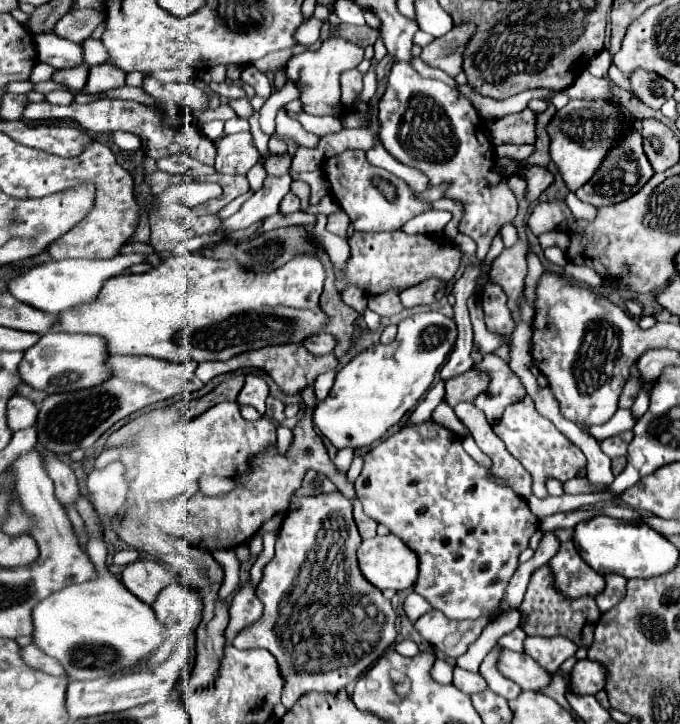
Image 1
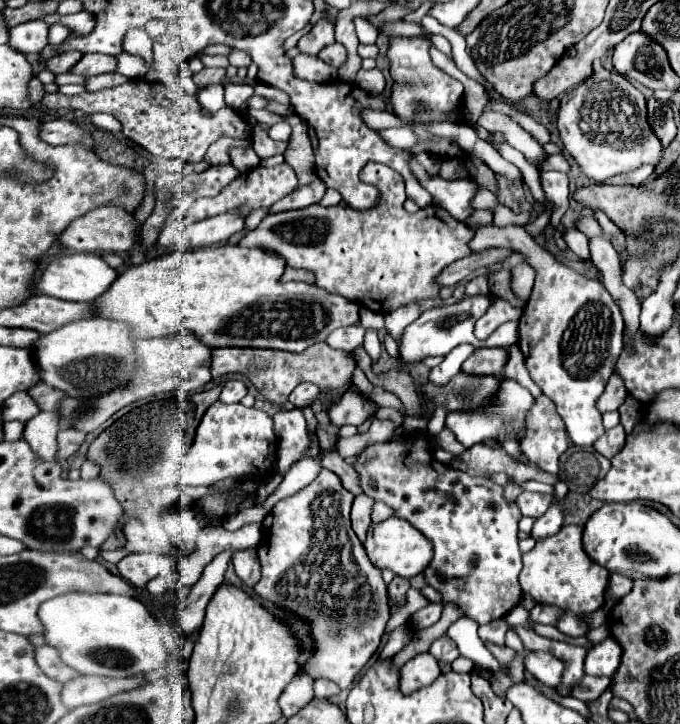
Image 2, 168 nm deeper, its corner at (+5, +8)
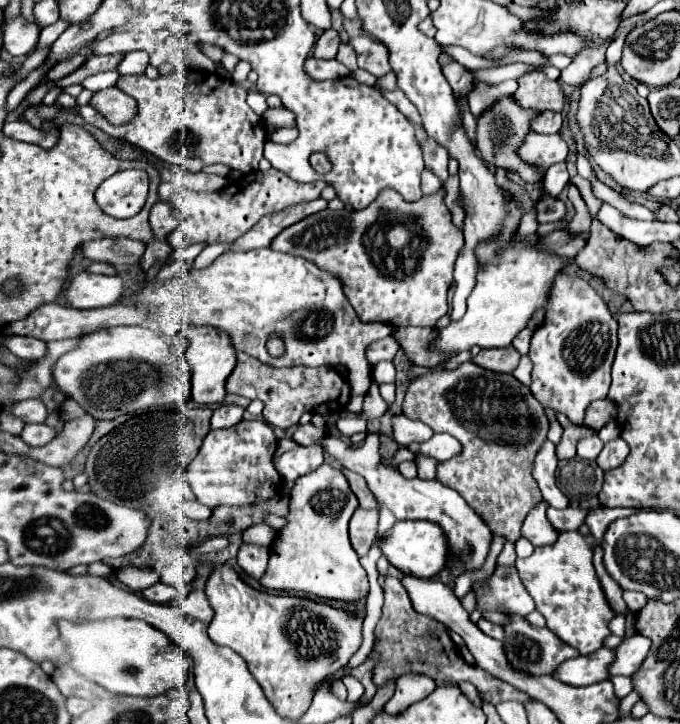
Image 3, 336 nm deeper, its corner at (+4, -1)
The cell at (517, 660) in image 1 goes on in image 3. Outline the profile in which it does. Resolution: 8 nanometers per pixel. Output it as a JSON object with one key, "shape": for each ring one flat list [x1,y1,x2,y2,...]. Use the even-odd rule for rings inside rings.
{"shape":[[598,649,592,655,586,657,576,657,576,659,568,659,564,663,560,663,552,677,566,683,566,685,592,685,598,681,608,679,608,663,612,663,614,657,614,649]]}

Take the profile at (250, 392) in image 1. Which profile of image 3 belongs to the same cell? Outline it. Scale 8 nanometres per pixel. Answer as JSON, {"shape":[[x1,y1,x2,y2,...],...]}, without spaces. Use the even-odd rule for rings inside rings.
{"shape":[[222,403,214,409,214,415,212,415,212,427,214,429,220,429,220,427,232,427,236,423,240,423,244,415,244,407,240,405,228,405,228,403]]}

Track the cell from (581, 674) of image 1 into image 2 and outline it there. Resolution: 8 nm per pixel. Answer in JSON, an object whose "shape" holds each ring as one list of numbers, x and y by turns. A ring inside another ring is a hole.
{"shape":[[607,636,601,644,595,644,589,648,589,654,585,658,585,674,589,676,613,676,619,668,619,658,623,654,623,648,615,638]]}

